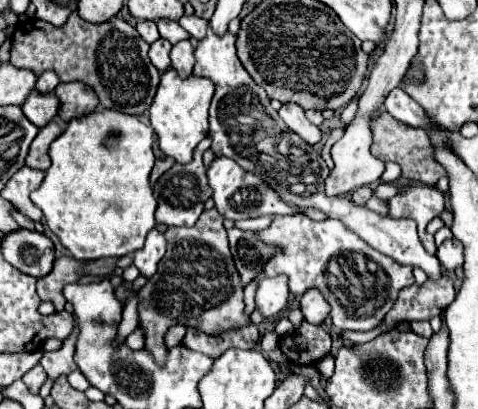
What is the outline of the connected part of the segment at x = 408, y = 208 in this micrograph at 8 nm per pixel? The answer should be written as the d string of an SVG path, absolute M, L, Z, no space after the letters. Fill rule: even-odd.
M407 186L403 194L387 200L391 218L411 218L417 222L419 238L427 252L435 254L437 246L431 234L427 234L427 224L445 210L445 198L437 188L431 186Z

